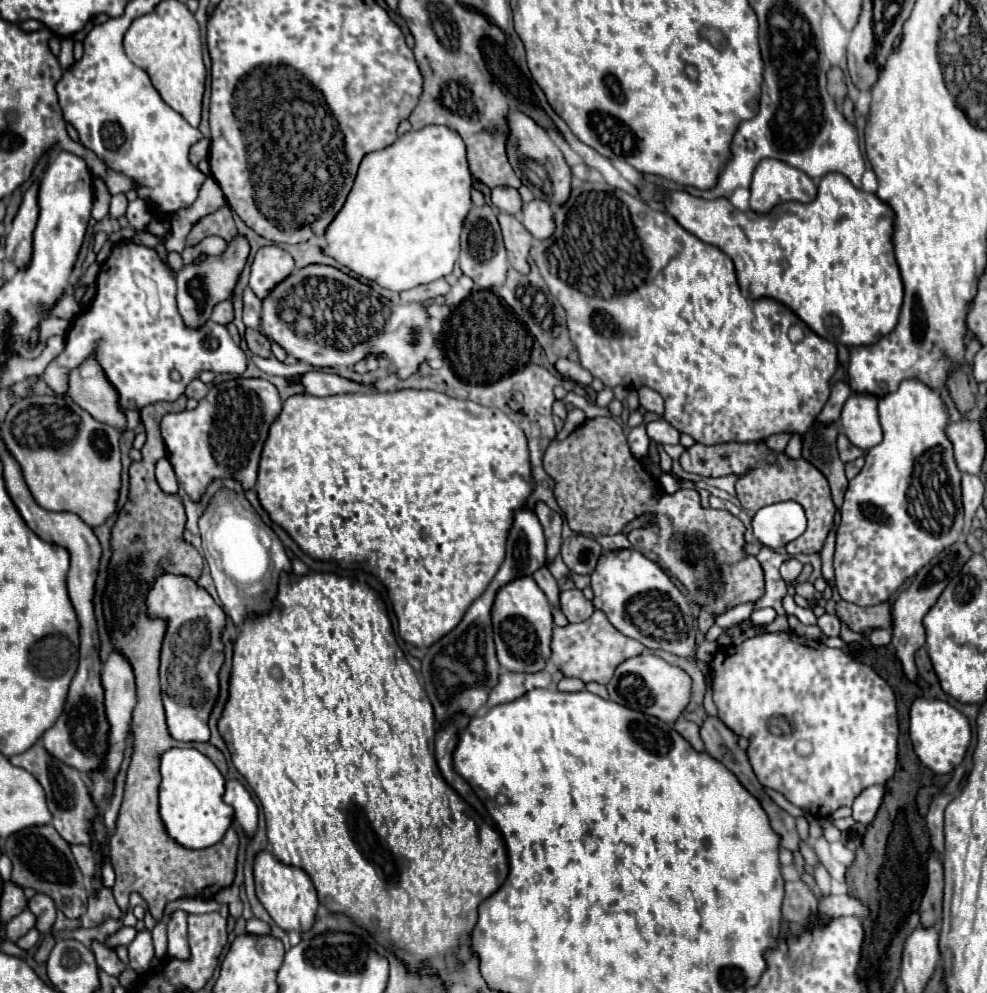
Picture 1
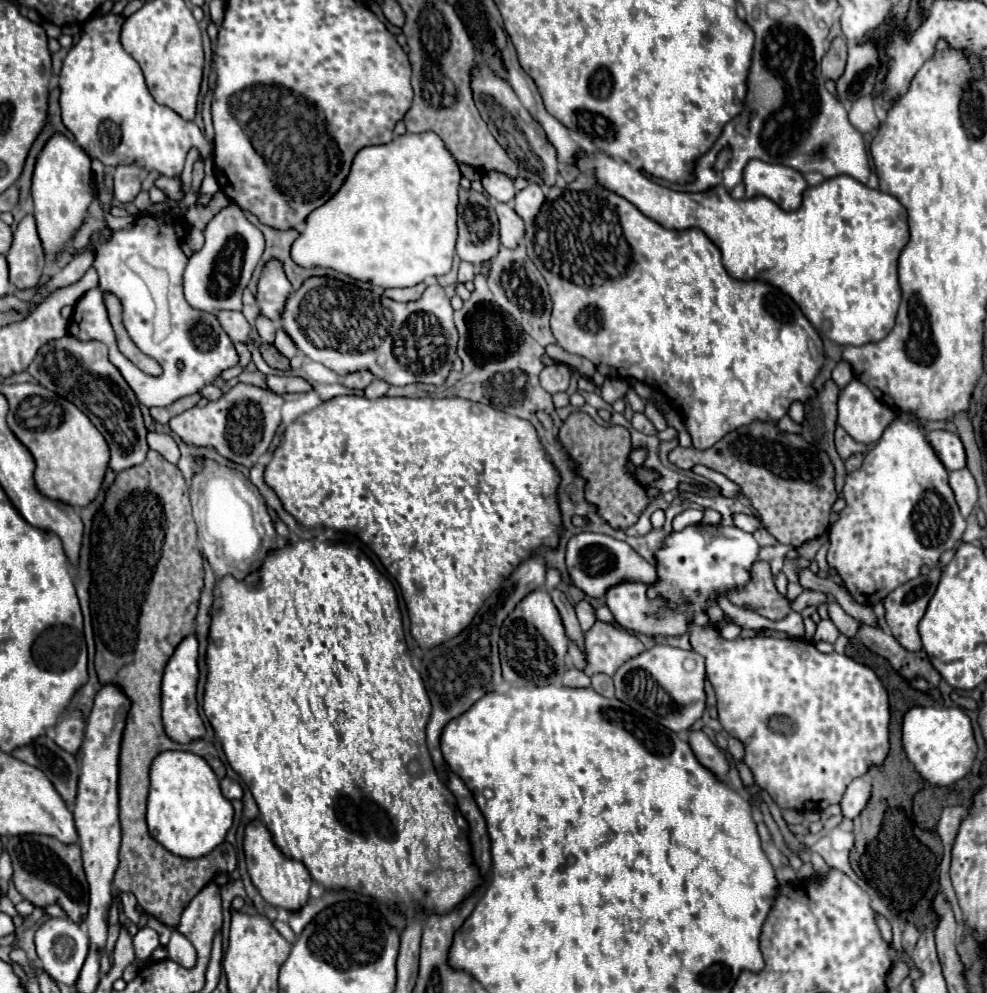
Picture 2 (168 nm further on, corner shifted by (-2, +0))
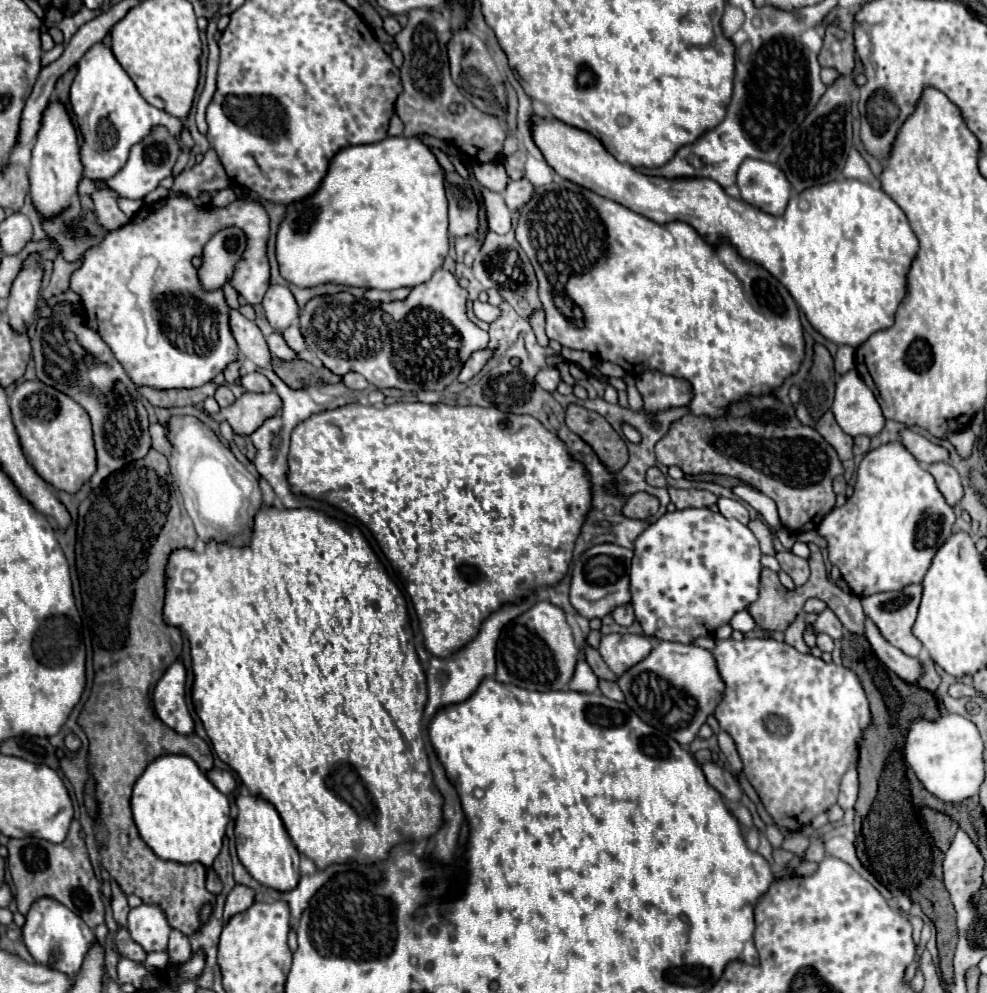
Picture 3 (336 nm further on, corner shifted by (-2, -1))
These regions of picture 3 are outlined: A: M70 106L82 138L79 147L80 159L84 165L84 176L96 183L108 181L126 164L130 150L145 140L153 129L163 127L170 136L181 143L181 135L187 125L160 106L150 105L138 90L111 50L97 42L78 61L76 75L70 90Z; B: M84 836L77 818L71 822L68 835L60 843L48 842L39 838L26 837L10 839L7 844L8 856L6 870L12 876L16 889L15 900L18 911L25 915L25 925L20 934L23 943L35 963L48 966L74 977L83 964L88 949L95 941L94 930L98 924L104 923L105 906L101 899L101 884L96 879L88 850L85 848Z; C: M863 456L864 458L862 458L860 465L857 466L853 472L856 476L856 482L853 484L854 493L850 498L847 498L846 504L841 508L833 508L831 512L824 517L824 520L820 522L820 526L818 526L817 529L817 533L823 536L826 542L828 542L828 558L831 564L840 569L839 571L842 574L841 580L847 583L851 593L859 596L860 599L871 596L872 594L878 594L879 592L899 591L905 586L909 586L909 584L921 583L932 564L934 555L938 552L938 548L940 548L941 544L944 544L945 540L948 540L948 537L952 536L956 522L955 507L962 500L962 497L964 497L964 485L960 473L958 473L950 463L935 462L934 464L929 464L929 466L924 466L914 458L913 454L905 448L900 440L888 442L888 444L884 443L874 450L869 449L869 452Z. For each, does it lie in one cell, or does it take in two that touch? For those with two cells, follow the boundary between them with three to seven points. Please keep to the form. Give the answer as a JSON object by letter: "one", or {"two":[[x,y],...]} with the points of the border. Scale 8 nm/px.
{"A":"one","B":{"two":[[24,914],[41,896],[47,896],[71,909],[93,931]]},"C":{"two":[[925,466],[945,501],[954,507]]}}

